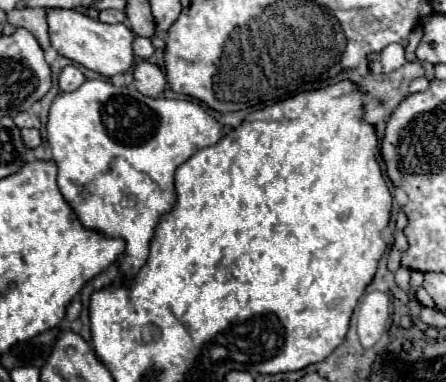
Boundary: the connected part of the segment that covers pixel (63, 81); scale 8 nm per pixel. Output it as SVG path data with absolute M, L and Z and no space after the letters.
M67 65L59 73L61 91L75 91L83 81L85 81L85 75L75 65Z

